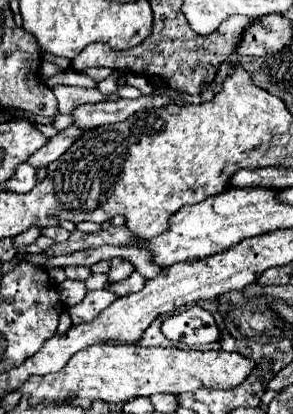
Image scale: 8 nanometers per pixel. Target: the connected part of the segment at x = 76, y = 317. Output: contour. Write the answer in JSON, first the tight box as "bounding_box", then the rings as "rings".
{"bounding_box":[69,290,115,324],"rings":[[[95,290],[95,292],[87,292],[85,300],[73,308],[69,308],[71,320],[73,324],[81,324],[81,322],[89,322],[93,320],[101,310],[105,310],[111,302],[115,300],[115,296],[109,290]]]}

